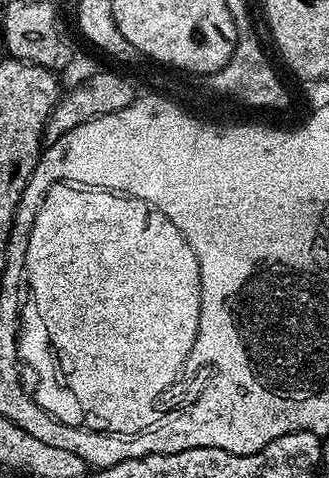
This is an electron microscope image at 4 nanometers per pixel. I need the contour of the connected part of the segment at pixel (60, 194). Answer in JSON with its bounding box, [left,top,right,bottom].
[25,184,201,436]

